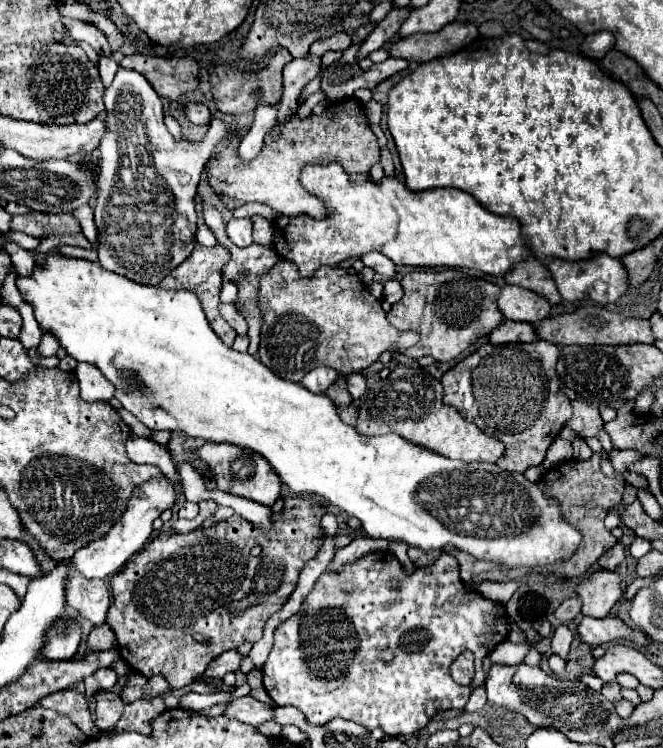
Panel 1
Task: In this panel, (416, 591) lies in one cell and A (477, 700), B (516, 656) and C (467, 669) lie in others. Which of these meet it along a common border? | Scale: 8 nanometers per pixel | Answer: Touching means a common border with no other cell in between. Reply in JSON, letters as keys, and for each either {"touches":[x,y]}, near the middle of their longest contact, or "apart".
{"A":{"touches":[471,693]},"B":{"touches":[497,645]},"C":{"touches":[474,669]}}

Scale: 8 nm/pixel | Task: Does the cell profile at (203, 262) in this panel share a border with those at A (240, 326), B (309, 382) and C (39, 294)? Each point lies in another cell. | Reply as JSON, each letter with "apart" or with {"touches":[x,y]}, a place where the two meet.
{"A":{"touches":[225,320]},"B":"apart","C":{"touches":[201,309]}}

